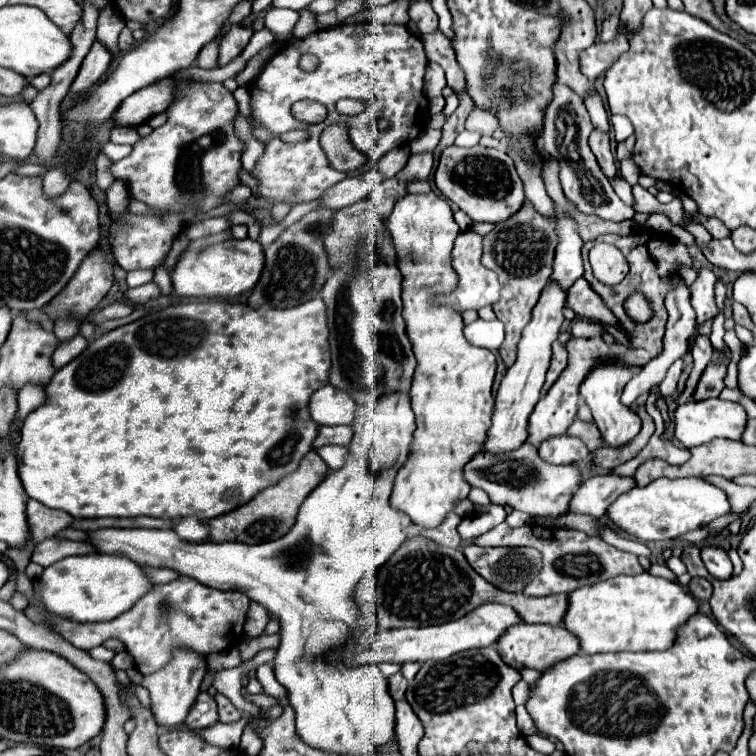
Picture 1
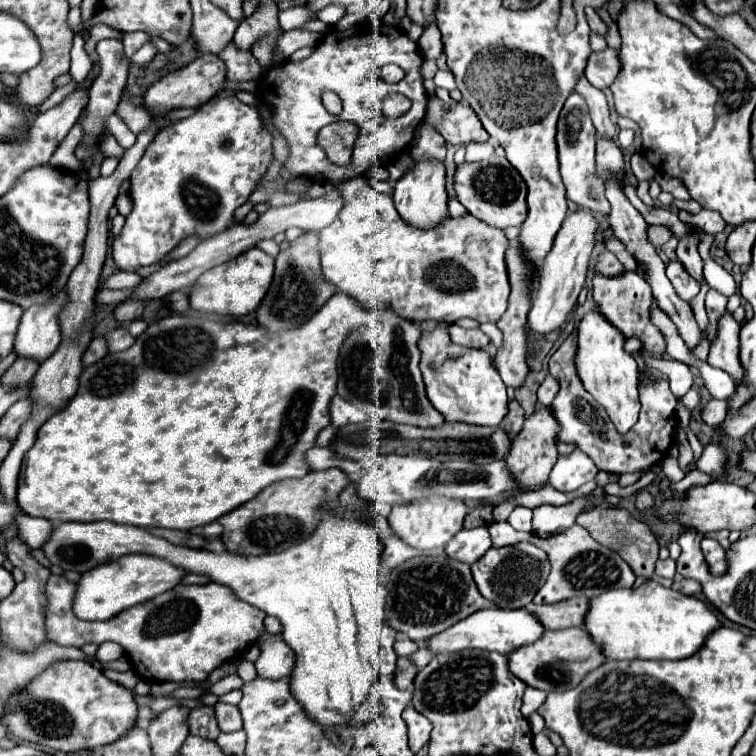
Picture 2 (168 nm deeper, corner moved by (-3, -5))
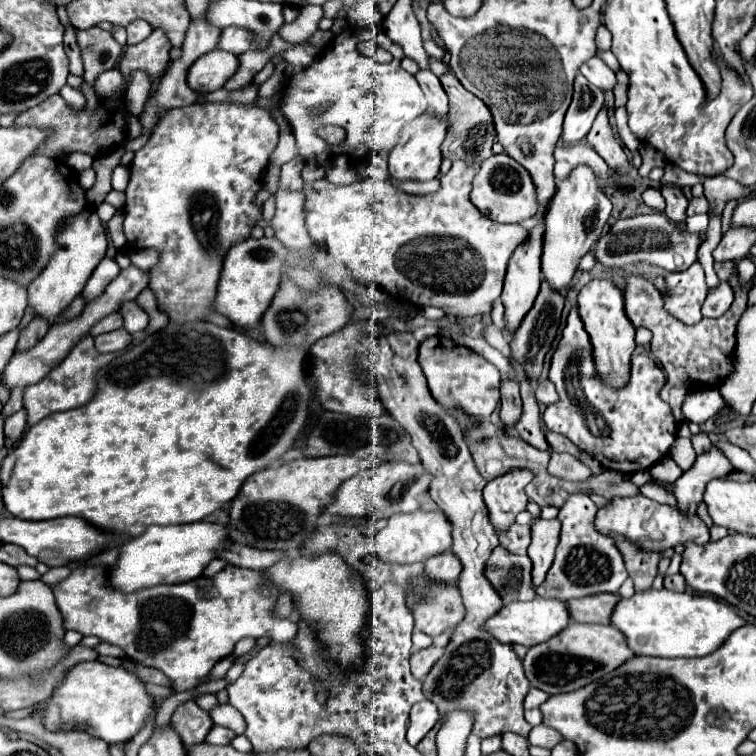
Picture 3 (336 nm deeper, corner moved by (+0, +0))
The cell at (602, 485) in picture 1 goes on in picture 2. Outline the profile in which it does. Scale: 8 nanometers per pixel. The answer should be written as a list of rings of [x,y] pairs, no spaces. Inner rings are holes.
[[[596,489],[590,497],[578,497],[568,505],[554,507],[554,505],[540,505],[534,509],[534,521],[532,521],[532,533],[538,537],[552,537],[556,533],[566,531],[570,525],[574,525],[576,517],[582,511],[582,505],[600,505],[602,501],[602,489]]]

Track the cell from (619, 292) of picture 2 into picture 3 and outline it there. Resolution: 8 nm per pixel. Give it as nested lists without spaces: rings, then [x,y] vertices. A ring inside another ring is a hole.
[[[627,274],[625,276],[625,288],[623,288],[623,298],[625,298],[625,312],[627,312],[627,318],[631,320],[631,324],[635,328],[647,328],[653,332],[653,338],[651,338],[651,354],[655,356],[657,362],[661,362],[665,374],[667,374],[667,384],[663,386],[661,390],[661,398],[671,406],[677,422],[679,422],[679,436],[685,436],[689,438],[691,432],[683,420],[683,414],[681,414],[681,402],[685,398],[685,394],[697,386],[719,386],[727,374],[733,370],[733,348],[735,348],[735,326],[741,318],[741,312],[747,308],[747,290],[751,288],[751,284],[747,288],[739,288],[737,286],[737,280],[733,278],[731,282],[733,290],[735,290],[735,302],[731,304],[731,308],[721,316],[721,318],[715,318],[715,320],[709,320],[709,318],[703,318],[699,324],[695,326],[687,326],[687,324],[679,324],[679,320],[675,320],[675,316],[671,316],[669,312],[663,312],[663,298],[659,294],[659,290],[649,282],[645,280],[641,274]]]

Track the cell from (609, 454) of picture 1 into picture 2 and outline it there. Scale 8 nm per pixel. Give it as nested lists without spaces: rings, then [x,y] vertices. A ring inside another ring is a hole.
[[[570,333],[568,339],[560,345],[560,349],[550,357],[550,363],[548,363],[550,375],[560,383],[560,391],[550,405],[550,411],[552,411],[554,419],[558,421],[556,441],[576,445],[576,449],[584,451],[600,471],[608,471],[608,473],[616,473],[616,475],[644,471],[644,469],[654,467],[660,461],[664,461],[670,445],[674,443],[674,433],[676,433],[676,425],[678,425],[676,397],[672,395],[672,391],[668,387],[668,379],[650,369],[640,369],[638,387],[640,387],[642,409],[640,409],[638,425],[634,425],[628,433],[618,433],[614,423],[606,415],[604,407],[598,405],[594,401],[594,397],[582,385],[582,381],[576,373],[576,365],[574,365],[576,349],[578,349],[576,333]]]

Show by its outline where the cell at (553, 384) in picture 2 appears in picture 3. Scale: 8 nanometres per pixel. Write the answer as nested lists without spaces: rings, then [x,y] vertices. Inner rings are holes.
[[[543,380],[539,382],[537,390],[535,390],[535,398],[541,404],[553,404],[557,400],[557,392],[555,392],[555,384],[551,384],[551,380]]]

